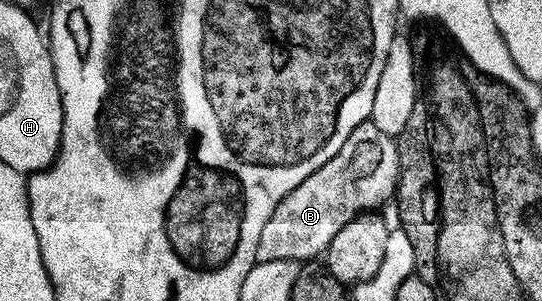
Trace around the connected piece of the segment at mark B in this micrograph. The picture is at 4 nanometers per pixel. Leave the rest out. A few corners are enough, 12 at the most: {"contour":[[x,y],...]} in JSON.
{"contour":[[372,121],[271,213],[257,262],[324,256],[401,181]]}

